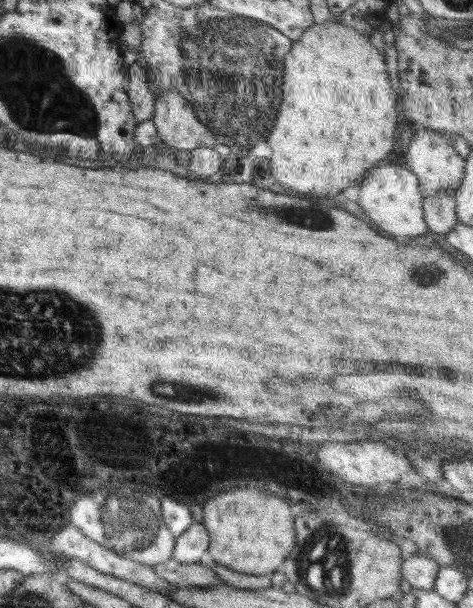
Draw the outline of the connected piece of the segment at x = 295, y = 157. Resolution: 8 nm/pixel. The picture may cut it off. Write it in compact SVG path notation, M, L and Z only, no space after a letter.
M331 17L324 24L312 25L304 31L304 34L297 40L293 41L293 46L285 56L285 71L283 76L284 86L284 102L280 106L278 112L278 120L276 126L272 128L270 136L268 136L268 144L272 148L272 158L270 158L270 166L272 166L272 174L278 182L282 182L284 186L294 188L296 192L304 192L304 194L314 194L314 196L328 196L328 194L336 194L348 186L360 186L365 179L367 172L379 164L389 161L392 157L396 141L394 138L398 135L398 115L397 103L398 95L392 89L390 76L388 75L384 54L380 53L370 42L368 37L365 37L355 28L344 26L342 23L336 23L336 20Z

